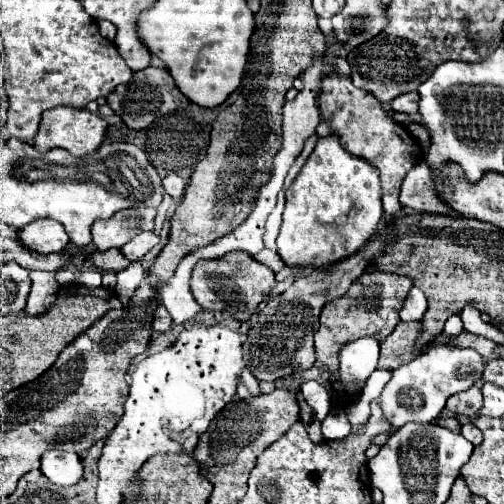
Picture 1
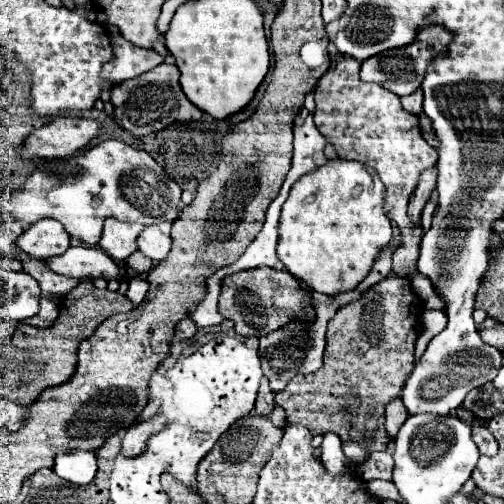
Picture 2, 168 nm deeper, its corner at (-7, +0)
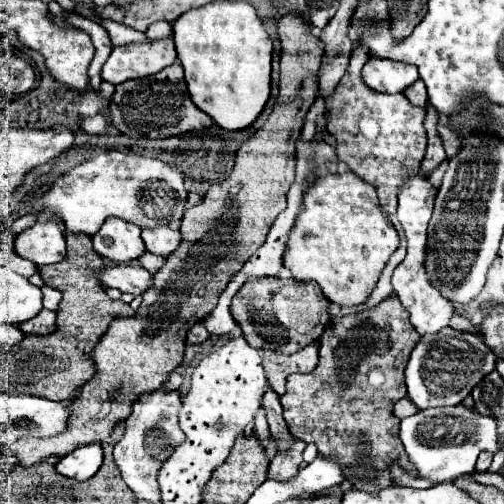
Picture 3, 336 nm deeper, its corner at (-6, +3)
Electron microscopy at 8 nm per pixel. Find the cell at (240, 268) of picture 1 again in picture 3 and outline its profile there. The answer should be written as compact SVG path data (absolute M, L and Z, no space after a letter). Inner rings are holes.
M279 277L247 281L231 305L235 321L241 325L247 343L255 349L271 349L281 355L291 355L311 343L317 343L323 331L331 325L327 309L329 301L315 283L297 283L295 279Z

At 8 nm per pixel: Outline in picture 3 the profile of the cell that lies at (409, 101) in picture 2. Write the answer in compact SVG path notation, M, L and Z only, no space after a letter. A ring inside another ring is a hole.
M417 79L411 87L407 87L403 91L407 95L407 99L417 105L417 107L427 107L427 89L425 89L425 83L421 79Z

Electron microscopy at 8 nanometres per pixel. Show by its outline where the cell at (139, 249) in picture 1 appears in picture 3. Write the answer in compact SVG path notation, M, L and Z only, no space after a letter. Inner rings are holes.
M155 227L155 229L143 229L141 233L147 251L167 257L181 245L181 233L171 227Z

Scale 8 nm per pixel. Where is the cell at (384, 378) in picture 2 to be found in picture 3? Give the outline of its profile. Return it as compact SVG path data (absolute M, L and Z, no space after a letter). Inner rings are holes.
M391 295L391 297L389 297L389 299L387 299L387 301L383 301L383 303L379 303L379 307L375 307L375 309L369 309L369 311L363 311L363 313L357 313L357 315L349 315L349 317L343 317L343 319L337 319L337 317L333 317L333 325L331 325L331 329L327 329L327 331L325 331L325 333L323 333L323 337L321 337L321 341L319 341L319 363L317 363L317 367L315 367L315 371L313 371L313 373L307 373L307 375L291 375L291 379L287 379L287 393L285 393L285 395L283 395L283 397L281 397L281 405L283 405L283 417L285 417L285 421L287 421L287 425L289 425L289 431L291 431L291 433L293 433L293 435L295 435L295 437L297 437L297 439L301 439L301 441L305 441L305 443L313 443L313 445L315 445L315 447L317 447L317 453L319 453L319 455L323 455L323 457L329 457L329 459L335 459L335 461L337 461L337 463L339 463L339 465L341 465L341 469L343 469L343 479L345 479L345 481L349 481L349 483L351 483L351 485L353 485L353 489L357 489L357 491L367 491L367 493L379 493L379 491L381 491L381 489L385 489L385 487L391 487L391 485L395 485L395 483L393 483L393 479L391 479L391 473L389 473L389 465L391 465L391 463L397 463L397 465L399 465L399 467L401 467L401 469L405 469L405 471L407 471L407 473L411 473L411 475L413 475L413 477L417 477L417 475L415 475L415 467L413 467L413 463L411 463L411 461L409 461L409 457L407 457L407 453L405 453L405 447L403 447L403 443L401 443L401 439L399 439L399 423L401 423L401 421L399 421L399 419L397 419L397 417L395 417L395 415L393 415L393 405L395 405L395 403L397 403L397 401L399 401L399 399L403 399L403 397L405 397L405 395L407 395L407 387L405 387L405 375L403 375L403 373L405 373L405 365L407 365L407 361L409 361L409 355L411 355L411 351L413 351L413 347L415 347L415 343L417 343L417 341L419 341L419 333L417 333L417 331L415 331L415 327L413 327L413 325L411 325L411 321L409 321L409 315L407 315L407 311L405 311L405 307L403 307L403 305L401 305L401 303L399 303L399 299L397 299L397 295ZM385 329L387 329L387 337L389 337L389 339L387 339L387 341L389 341L389 343L387 343L387 345L385 345L385 347L383 347L383 343L381 343L381 341L379 341L379 337L375 337L375 335L373 335L373 333L377 333L377 331L385 331ZM335 333L341 333L341 339L343 339L343 337L345 337L345 349L341 349L341 353L343 353L343 357L341 357L341 359L343 359L343 361L345 361L345 363L341 363L341 365L339 365L339 369L335 369ZM363 361L369 361L369 363L371 363L371 369L369 369L369 373L357 373L357 369L359 369L359 367L361 367L361 363L363 363Z

